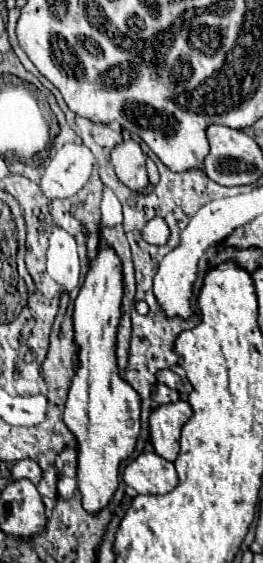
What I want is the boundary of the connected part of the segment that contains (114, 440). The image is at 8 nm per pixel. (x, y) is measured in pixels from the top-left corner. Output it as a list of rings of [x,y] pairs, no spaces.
[[[99,240],[95,258],[89,260],[83,286],[75,300],[75,340],[79,346],[79,370],[69,388],[65,402],[65,424],[79,442],[79,466],[77,480],[83,498],[83,508],[89,514],[103,510],[119,482],[119,464],[133,454],[139,436],[139,408],[141,398],[137,392],[119,376],[115,358],[115,336],[121,318],[121,296],[123,296],[123,272],[121,260],[115,250]]]

